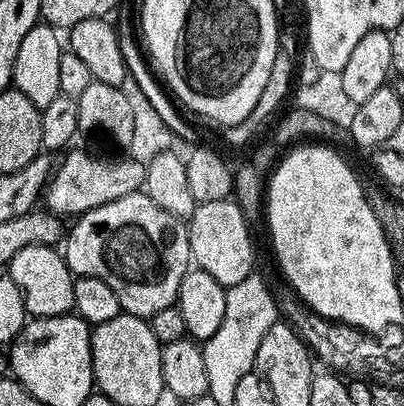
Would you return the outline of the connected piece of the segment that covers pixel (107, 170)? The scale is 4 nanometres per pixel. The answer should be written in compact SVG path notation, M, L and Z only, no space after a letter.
M72 147L63 154L64 157L55 166L54 172L46 186L47 208L64 219L72 219L81 213L88 213L94 207L102 207L114 199L122 199L122 195L139 193L143 190L146 179L146 165L143 160L135 161L132 157L95 157L84 149Z

